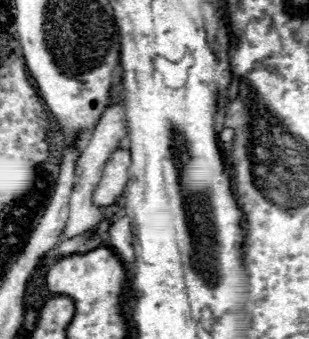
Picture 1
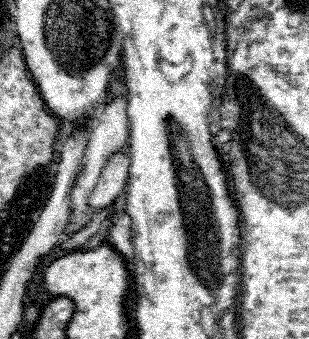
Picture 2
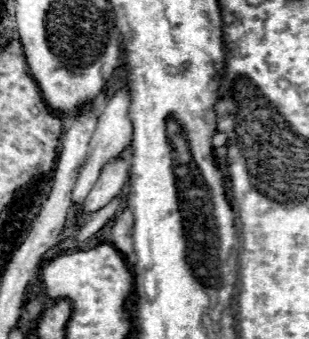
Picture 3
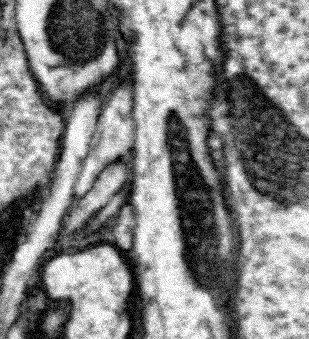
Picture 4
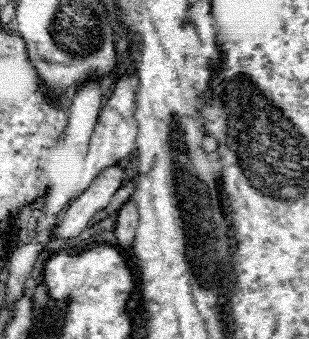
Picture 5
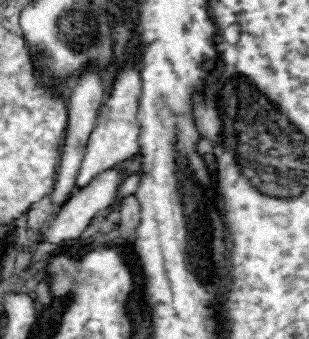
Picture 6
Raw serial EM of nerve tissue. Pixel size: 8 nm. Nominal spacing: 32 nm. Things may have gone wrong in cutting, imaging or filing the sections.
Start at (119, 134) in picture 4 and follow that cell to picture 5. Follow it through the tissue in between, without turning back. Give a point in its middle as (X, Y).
(115, 138)

